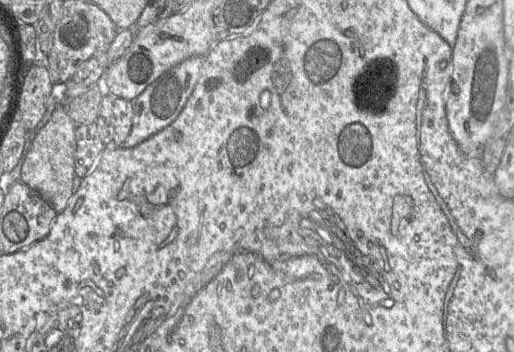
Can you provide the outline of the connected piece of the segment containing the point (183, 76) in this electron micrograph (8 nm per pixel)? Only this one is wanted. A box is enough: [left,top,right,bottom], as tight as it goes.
[122,56,204,148]

